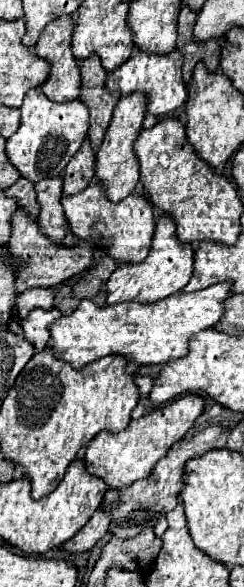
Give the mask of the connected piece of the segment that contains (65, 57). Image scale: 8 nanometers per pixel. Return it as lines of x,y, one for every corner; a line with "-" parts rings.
58,17
48,23
36,41
36,55
50,63
50,75
42,93
54,103
66,103
78,97
78,61
70,53
70,31
74,17

